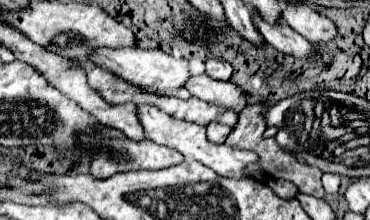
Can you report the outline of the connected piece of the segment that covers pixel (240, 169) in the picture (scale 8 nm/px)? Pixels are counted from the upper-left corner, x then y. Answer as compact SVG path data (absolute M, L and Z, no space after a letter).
M139 105L137 107L137 115L139 115L139 119L141 119L143 127L145 127L147 139L179 151L185 159L195 159L195 161L203 163L205 167L211 167L219 177L233 177L233 179L249 177L249 179L257 179L257 181L265 179L265 175L263 175L261 169L257 169L253 173L247 171L249 165L259 163L259 155L257 153L253 153L253 151L241 151L241 149L231 149L225 143L223 145L215 145L215 143L211 143L205 137L205 127L195 125L195 123L187 123L187 121L177 121L177 119L169 117L167 113L163 113L155 105Z

